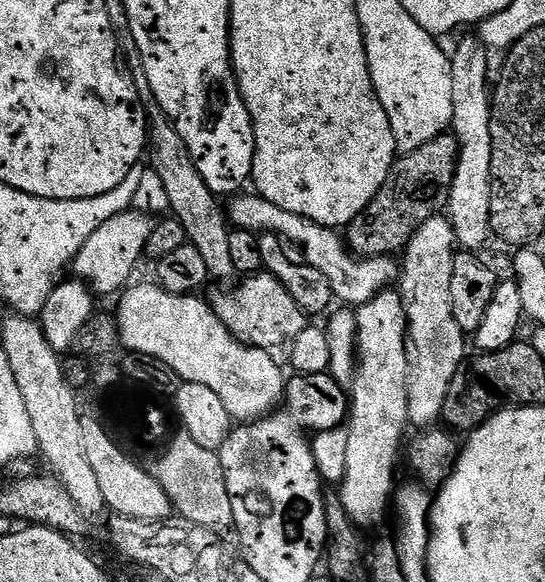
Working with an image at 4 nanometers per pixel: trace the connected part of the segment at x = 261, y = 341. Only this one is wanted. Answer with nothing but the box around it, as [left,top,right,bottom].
[211,274,307,366]

